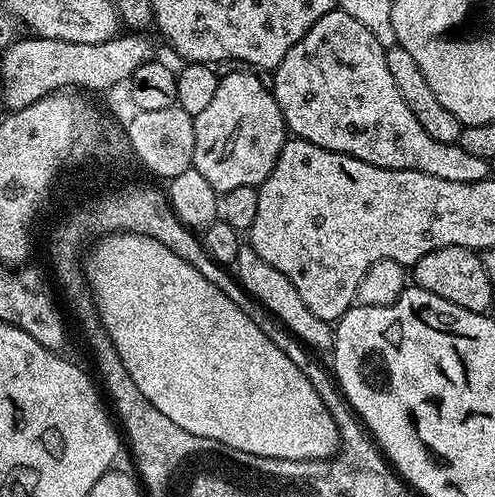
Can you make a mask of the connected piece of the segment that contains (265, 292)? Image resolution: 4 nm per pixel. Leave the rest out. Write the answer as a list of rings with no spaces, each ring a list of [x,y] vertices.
[[[241,245],[234,263],[234,277],[240,283],[240,287],[255,302],[260,303],[271,317],[273,314],[292,333],[291,337],[295,341],[303,344],[309,351],[331,351],[334,341],[333,323],[314,316],[314,312],[310,312],[310,308],[306,308],[306,303],[302,301],[302,296],[298,296],[294,284],[290,284],[290,280],[286,280],[286,276],[282,276],[282,272],[278,272],[278,268],[273,268],[271,264],[266,264],[266,260],[262,260],[262,256],[254,253],[251,245]]]

